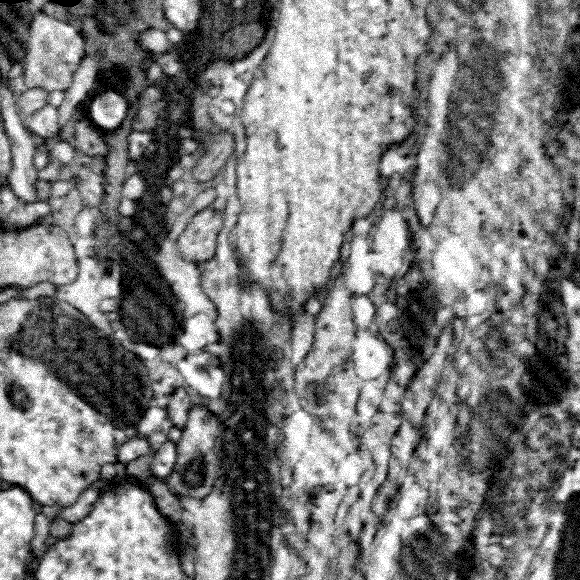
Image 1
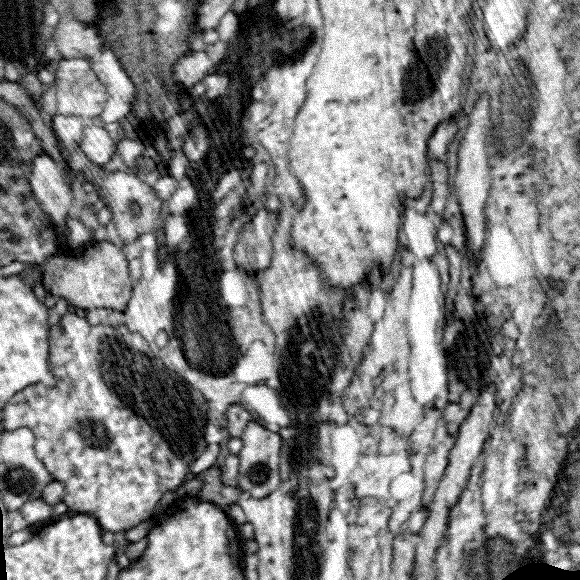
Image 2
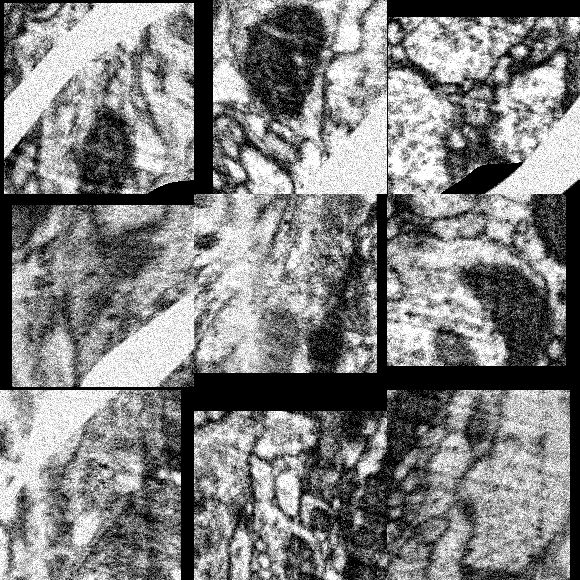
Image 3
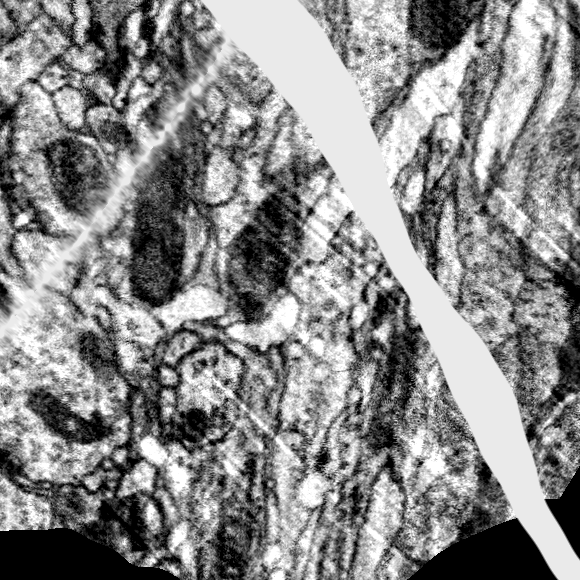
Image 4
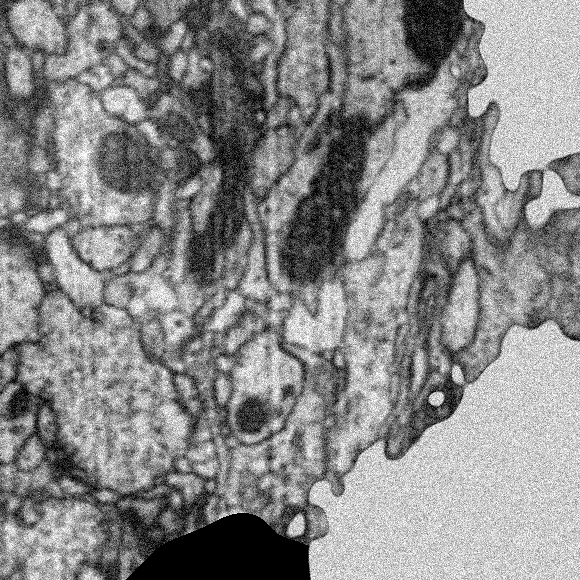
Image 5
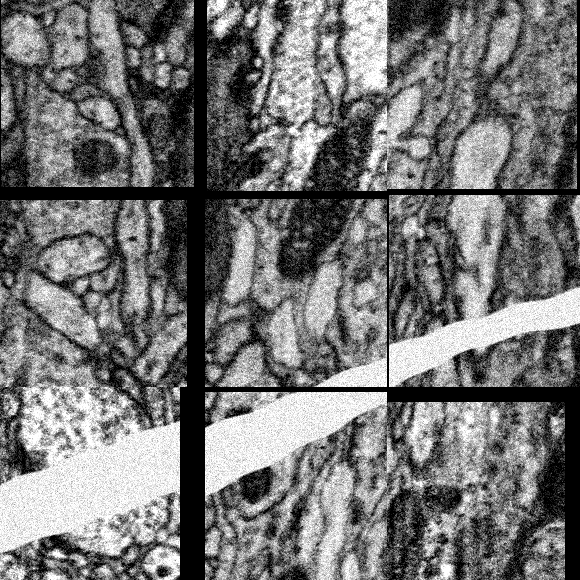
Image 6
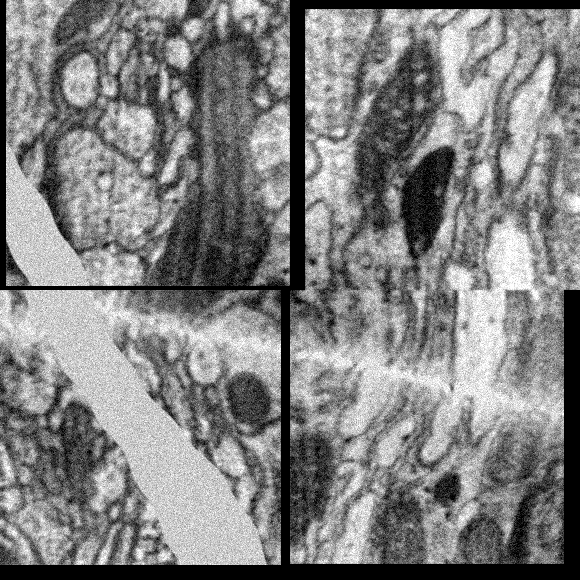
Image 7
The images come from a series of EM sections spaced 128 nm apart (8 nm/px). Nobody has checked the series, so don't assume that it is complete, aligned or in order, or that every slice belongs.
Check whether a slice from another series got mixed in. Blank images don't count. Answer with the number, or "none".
none

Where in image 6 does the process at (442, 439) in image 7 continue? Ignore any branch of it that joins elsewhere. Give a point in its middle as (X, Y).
(421, 436)

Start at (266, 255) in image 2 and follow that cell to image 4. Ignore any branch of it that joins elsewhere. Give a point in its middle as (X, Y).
(221, 174)

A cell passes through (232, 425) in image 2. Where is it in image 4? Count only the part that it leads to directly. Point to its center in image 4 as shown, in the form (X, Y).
(185, 342)

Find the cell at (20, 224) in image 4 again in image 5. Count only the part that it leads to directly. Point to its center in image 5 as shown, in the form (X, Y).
(43, 222)

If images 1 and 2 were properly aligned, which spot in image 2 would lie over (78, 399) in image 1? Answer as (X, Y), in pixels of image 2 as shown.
(140, 422)

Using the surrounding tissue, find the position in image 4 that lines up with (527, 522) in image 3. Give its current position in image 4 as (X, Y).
(307, 154)

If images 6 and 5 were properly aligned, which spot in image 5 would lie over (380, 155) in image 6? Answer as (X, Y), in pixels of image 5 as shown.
(390, 139)

